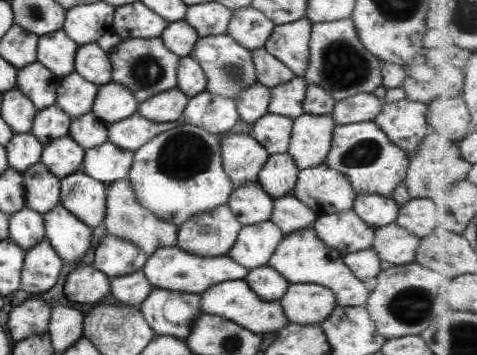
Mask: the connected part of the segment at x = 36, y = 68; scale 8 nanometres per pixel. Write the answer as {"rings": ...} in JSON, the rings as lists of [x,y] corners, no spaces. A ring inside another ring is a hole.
{"rings":[[[33,62],[16,70],[16,89],[40,111],[52,106],[60,77],[46,70],[39,62]]]}

